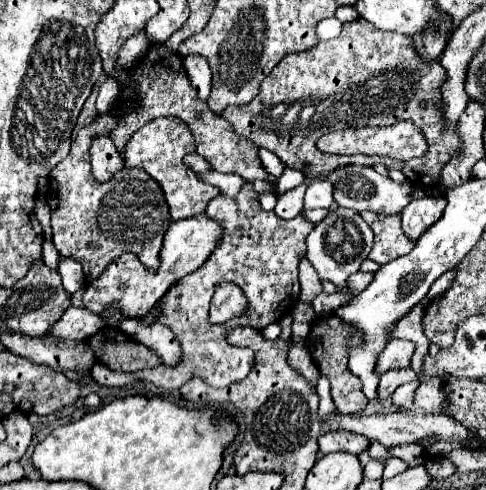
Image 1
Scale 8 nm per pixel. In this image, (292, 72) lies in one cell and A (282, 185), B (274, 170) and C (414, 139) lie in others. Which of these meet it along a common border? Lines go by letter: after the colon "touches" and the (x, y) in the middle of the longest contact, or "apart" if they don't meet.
A: touches (297, 169)
B: touches (275, 154)
C: touches (375, 155)

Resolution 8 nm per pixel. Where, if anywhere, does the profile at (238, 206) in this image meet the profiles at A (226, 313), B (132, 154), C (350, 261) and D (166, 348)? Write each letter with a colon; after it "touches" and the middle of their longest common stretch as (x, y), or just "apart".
A: touches (232, 318)
B: touches (210, 201)
C: touches (306, 242)
D: touches (176, 339)

